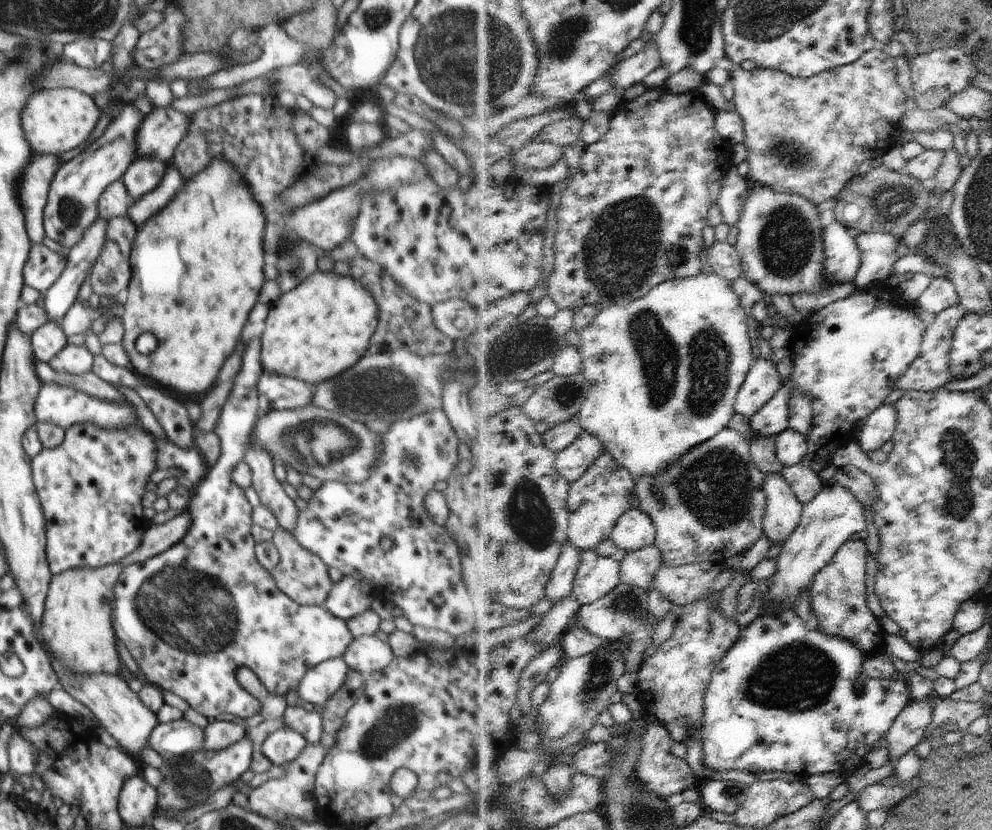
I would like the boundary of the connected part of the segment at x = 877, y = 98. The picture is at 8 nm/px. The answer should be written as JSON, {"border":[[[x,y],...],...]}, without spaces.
{"border":[[[877,46],[876,48],[867,52],[860,60],[854,64],[846,65],[845,67],[838,67],[827,70],[819,75],[809,77],[808,79],[802,77],[795,77],[792,74],[780,70],[772,70],[766,68],[756,68],[754,70],[745,70],[741,66],[732,70],[731,79],[735,89],[735,106],[737,111],[742,114],[746,123],[746,140],[745,146],[749,151],[750,164],[750,182],[753,185],[772,186],[774,192],[789,192],[790,194],[800,194],[806,196],[808,200],[813,200],[816,206],[830,200],[836,199],[841,192],[848,186],[860,170],[860,166],[870,160],[870,158],[883,158],[885,154],[890,152],[890,149],[898,143],[898,135],[902,127],[902,118],[906,116],[906,100],[908,100],[909,90],[900,86],[898,82],[898,66],[896,66],[896,57],[885,53],[883,48]]]}

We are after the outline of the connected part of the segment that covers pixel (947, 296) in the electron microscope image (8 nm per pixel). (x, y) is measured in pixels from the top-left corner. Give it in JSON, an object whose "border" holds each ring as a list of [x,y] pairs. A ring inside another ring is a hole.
{"border":[[[932,277],[932,282],[918,298],[916,306],[920,310],[928,310],[938,314],[948,307],[959,304],[959,295],[956,286],[950,279]]]}

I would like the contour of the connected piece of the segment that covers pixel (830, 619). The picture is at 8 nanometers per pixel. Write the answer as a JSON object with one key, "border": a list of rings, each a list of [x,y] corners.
{"border":[[[858,539],[849,540],[834,560],[822,570],[814,580],[811,590],[813,615],[817,616],[818,630],[828,636],[842,636],[846,640],[854,640],[856,644],[862,642],[862,636],[866,632],[872,632],[883,636],[884,628],[881,619],[876,617],[868,602],[868,542]]]}

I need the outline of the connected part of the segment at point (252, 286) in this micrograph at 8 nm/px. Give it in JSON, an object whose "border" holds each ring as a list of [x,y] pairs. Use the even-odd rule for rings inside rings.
{"border":[[[214,157],[204,172],[194,174],[184,184],[184,188],[176,192],[174,200],[170,200],[168,206],[164,206],[154,218],[137,229],[130,250],[133,275],[120,313],[125,328],[121,343],[128,353],[130,368],[142,379],[166,392],[168,390],[164,386],[170,386],[180,394],[192,396],[208,390],[214,384],[222,362],[228,358],[228,354],[232,356],[246,318],[254,308],[264,284],[262,242],[266,220],[246,180],[226,160]],[[146,332],[152,332],[158,338],[158,348],[147,356],[136,349],[137,338]]]}

